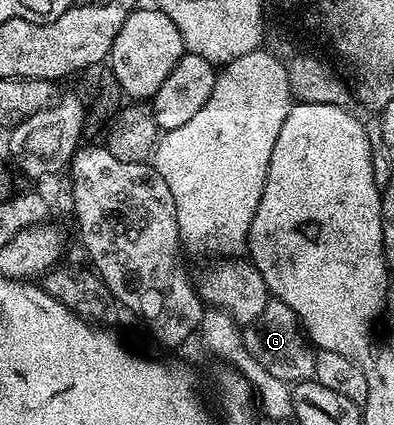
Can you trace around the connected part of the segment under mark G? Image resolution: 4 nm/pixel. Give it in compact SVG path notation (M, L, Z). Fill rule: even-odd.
M270 299L267 306L263 306L263 314L255 318L255 322L244 325L241 337L255 362L263 366L268 374L279 378L290 386L301 380L311 380L315 377L315 362L317 357L311 347L302 327L297 323L296 314L283 301Z

